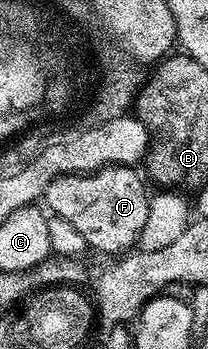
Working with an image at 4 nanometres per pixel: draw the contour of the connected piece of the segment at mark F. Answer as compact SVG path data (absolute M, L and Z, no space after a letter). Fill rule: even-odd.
M109 164L97 172L56 176L45 191L44 207L52 215L63 218L63 222L71 222L71 226L83 234L90 249L116 254L128 253L141 239L151 199L151 192L145 189L146 181L142 173L137 171L136 167L127 164Z

